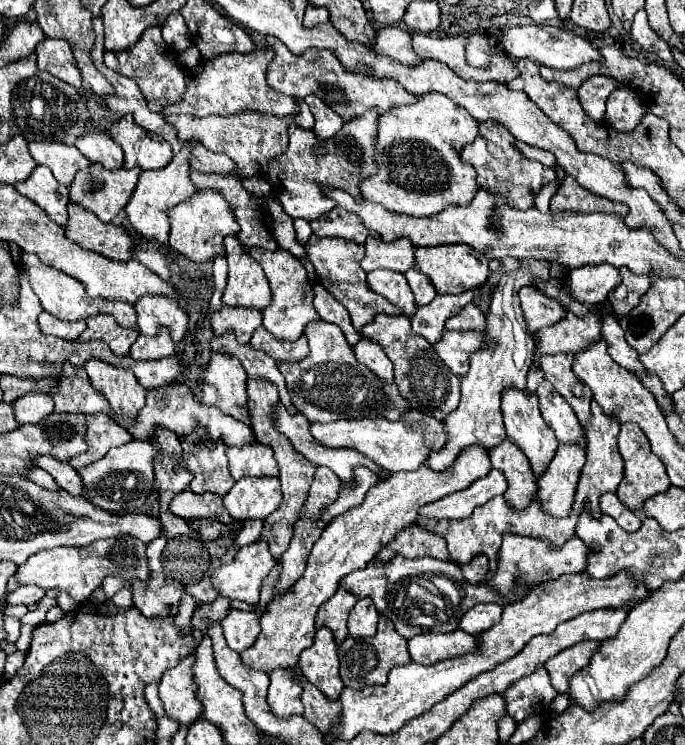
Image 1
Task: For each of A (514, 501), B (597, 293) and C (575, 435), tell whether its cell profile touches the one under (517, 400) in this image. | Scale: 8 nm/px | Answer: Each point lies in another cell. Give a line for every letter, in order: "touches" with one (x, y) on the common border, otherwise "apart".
A: touches (524, 456)
B: apart
C: touches (544, 420)

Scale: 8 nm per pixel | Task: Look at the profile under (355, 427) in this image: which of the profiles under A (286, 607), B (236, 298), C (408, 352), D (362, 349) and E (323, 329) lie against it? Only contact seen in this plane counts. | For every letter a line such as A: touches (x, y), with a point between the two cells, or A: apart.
A: touches (407, 470)
B: apart
C: touches (427, 414)
D: apart
E: touches (361, 417)

